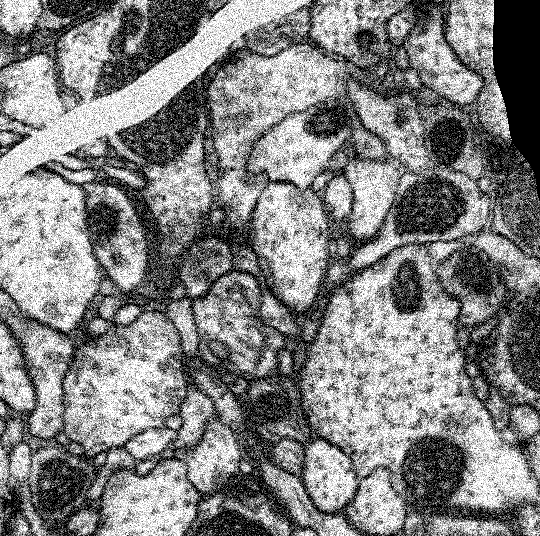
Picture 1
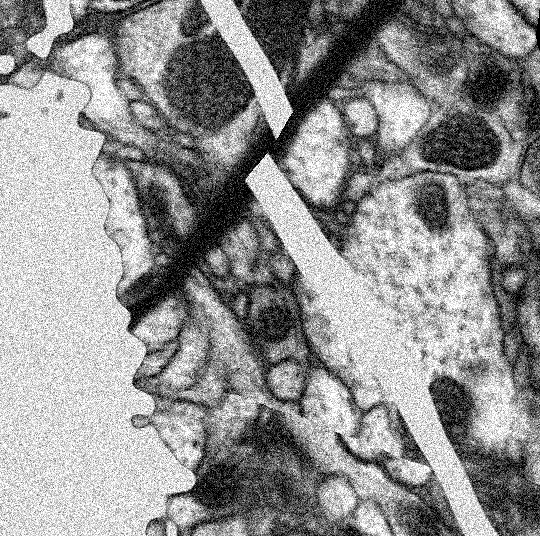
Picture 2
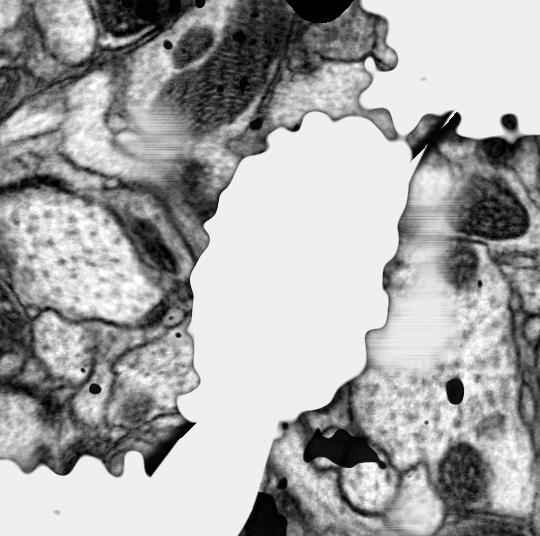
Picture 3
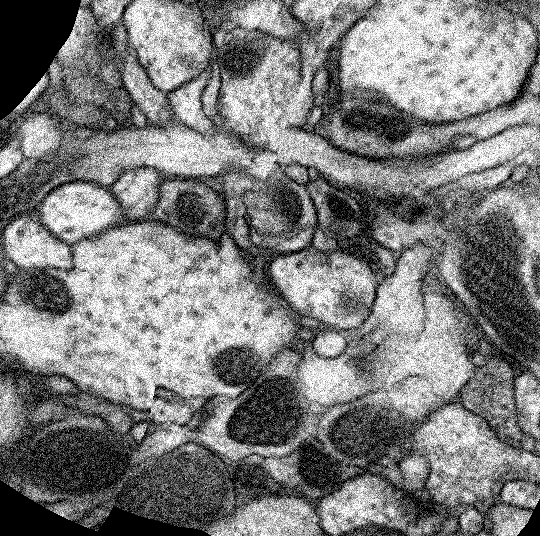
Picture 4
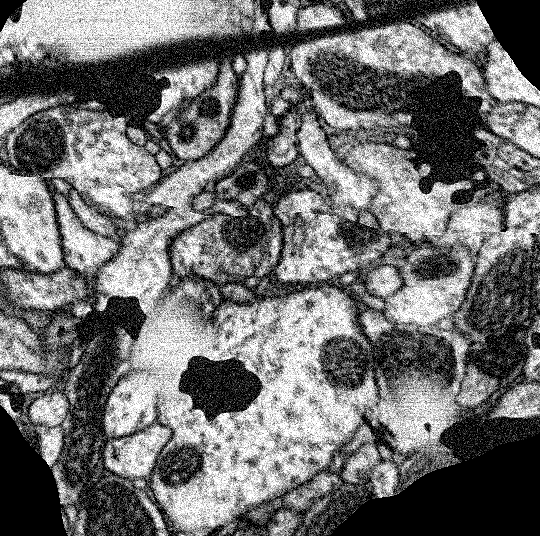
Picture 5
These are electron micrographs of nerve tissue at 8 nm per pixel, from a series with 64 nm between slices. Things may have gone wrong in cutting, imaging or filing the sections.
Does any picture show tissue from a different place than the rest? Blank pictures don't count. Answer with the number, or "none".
none

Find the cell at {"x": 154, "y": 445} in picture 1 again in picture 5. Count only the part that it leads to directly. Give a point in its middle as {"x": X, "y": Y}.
{"x": 92, "y": 222}

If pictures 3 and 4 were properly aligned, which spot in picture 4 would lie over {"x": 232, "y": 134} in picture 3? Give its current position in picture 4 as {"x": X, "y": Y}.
{"x": 438, "y": 257}

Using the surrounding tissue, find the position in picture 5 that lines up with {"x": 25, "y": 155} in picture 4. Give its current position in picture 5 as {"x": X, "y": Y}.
{"x": 60, "y": 423}

